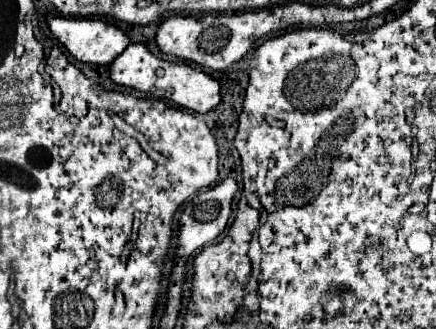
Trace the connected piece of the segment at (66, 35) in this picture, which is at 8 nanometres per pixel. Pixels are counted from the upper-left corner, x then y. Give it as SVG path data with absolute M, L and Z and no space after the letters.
M49 17L47 19L51 33L67 47L67 51L83 63L97 63L97 65L109 65L121 55L121 51L127 49L131 43L129 35L125 35L119 27L109 25L101 19L71 19L71 17Z

